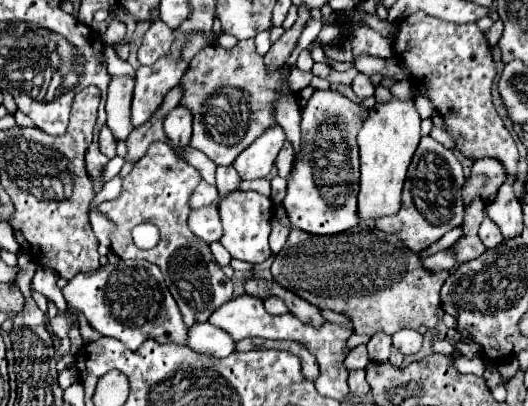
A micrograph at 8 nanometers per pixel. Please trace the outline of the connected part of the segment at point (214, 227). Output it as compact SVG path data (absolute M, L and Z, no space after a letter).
M200 208L200 210L192 210L190 218L188 218L190 230L202 238L206 244L212 244L216 240L220 240L223 235L222 222L218 216L218 208Z

